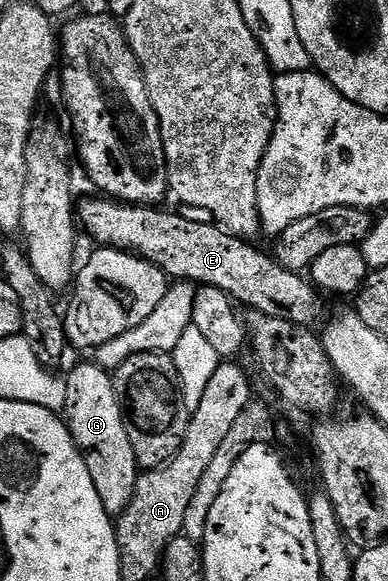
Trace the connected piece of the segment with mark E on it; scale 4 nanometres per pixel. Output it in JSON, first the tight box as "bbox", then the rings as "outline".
{"bbox":[76,195,326,327],"outline":[[[93,195],[93,196],[94,197],[88,198],[87,201],[79,200],[77,202],[76,217],[77,217],[77,220],[80,222],[81,228],[84,230],[84,233],[85,233],[84,228],[86,228],[87,235],[90,236],[92,240],[98,241],[98,242],[94,242],[94,243],[97,243],[99,246],[109,247],[109,248],[112,248],[112,249],[124,249],[128,253],[135,253],[137,255],[137,257],[143,257],[143,259],[145,259],[146,261],[151,261],[152,264],[154,264],[156,267],[160,267],[163,271],[165,271],[165,273],[167,275],[167,278],[173,279],[174,281],[189,281],[189,282],[193,283],[195,286],[198,286],[198,287],[201,287],[203,285],[211,285],[212,287],[216,287],[222,293],[228,294],[228,296],[230,296],[230,298],[232,300],[234,300],[239,306],[245,307],[247,310],[260,311],[260,312],[263,312],[264,315],[275,316],[276,319],[288,320],[289,323],[305,325],[307,327],[318,327],[318,326],[321,326],[323,324],[324,318],[322,319],[322,316],[324,316],[325,313],[326,313],[326,305],[325,305],[324,302],[322,302],[322,300],[324,300],[323,294],[321,292],[319,292],[319,290],[315,289],[313,284],[311,284],[311,282],[309,280],[307,280],[307,278],[305,276],[303,276],[302,273],[293,273],[291,269],[286,269],[281,264],[279,264],[279,262],[273,256],[271,256],[271,254],[270,254],[270,257],[269,257],[268,254],[261,253],[261,251],[258,250],[256,246],[249,245],[249,243],[246,242],[246,241],[249,241],[249,240],[243,239],[241,236],[235,235],[233,233],[228,233],[228,232],[226,232],[225,229],[219,227],[217,224],[211,223],[209,220],[206,220],[207,222],[206,221],[193,221],[192,218],[181,217],[181,215],[178,214],[178,213],[165,213],[165,211],[162,210],[162,207],[145,207],[145,206],[141,206],[141,205],[127,205],[127,204],[118,202],[114,199],[105,199],[105,198],[102,198],[102,197],[96,196],[96,195]]]}

